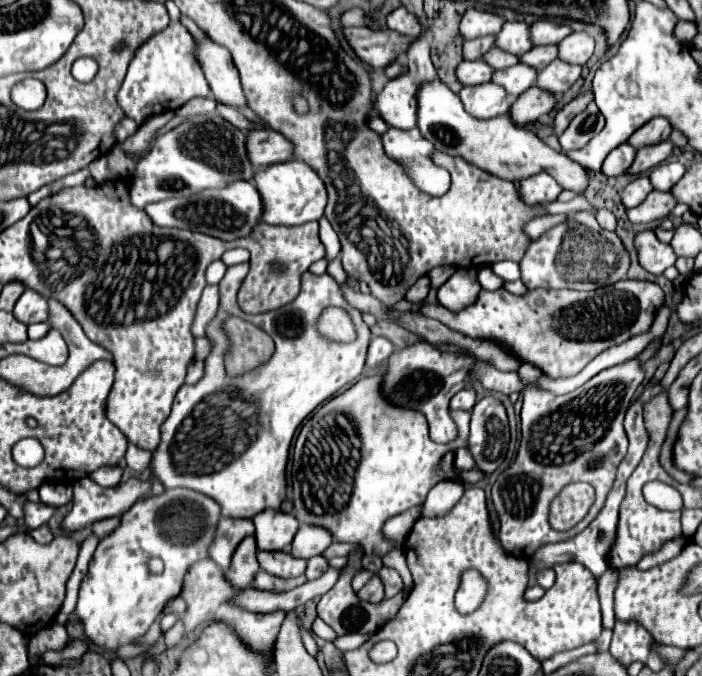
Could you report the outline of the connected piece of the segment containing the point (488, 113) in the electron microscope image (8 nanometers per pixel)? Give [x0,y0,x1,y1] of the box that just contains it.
[458,82,512,120]

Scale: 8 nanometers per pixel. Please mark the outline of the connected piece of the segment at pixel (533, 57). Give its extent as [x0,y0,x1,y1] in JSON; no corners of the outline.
[520,46,556,70]

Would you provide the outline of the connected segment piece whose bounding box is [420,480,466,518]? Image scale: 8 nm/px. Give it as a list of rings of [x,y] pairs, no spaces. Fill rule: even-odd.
[[[444,480],[440,484],[436,484],[426,502],[422,504],[422,510],[424,514],[420,514],[420,518],[428,518],[428,516],[444,516],[448,514],[450,508],[456,506],[456,502],[462,498],[466,486],[464,484],[456,484],[456,482],[450,482],[450,480]]]

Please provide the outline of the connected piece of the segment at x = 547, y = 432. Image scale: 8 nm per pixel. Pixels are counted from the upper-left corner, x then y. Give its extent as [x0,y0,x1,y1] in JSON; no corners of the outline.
[492,360,644,560]

